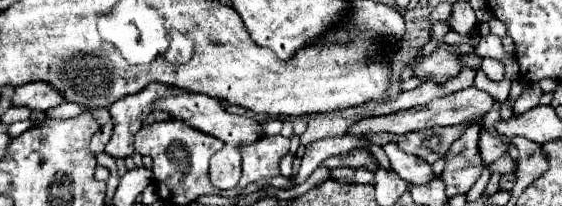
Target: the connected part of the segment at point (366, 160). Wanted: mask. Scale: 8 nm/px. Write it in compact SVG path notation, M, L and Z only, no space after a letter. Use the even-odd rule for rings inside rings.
M356 149L356 151L350 151L350 153L344 153L344 155L336 155L336 157L328 157L322 167L326 169L334 169L334 167L366 167L370 171L376 171L378 169L378 163L376 159L372 159L368 155L368 151L364 149Z

